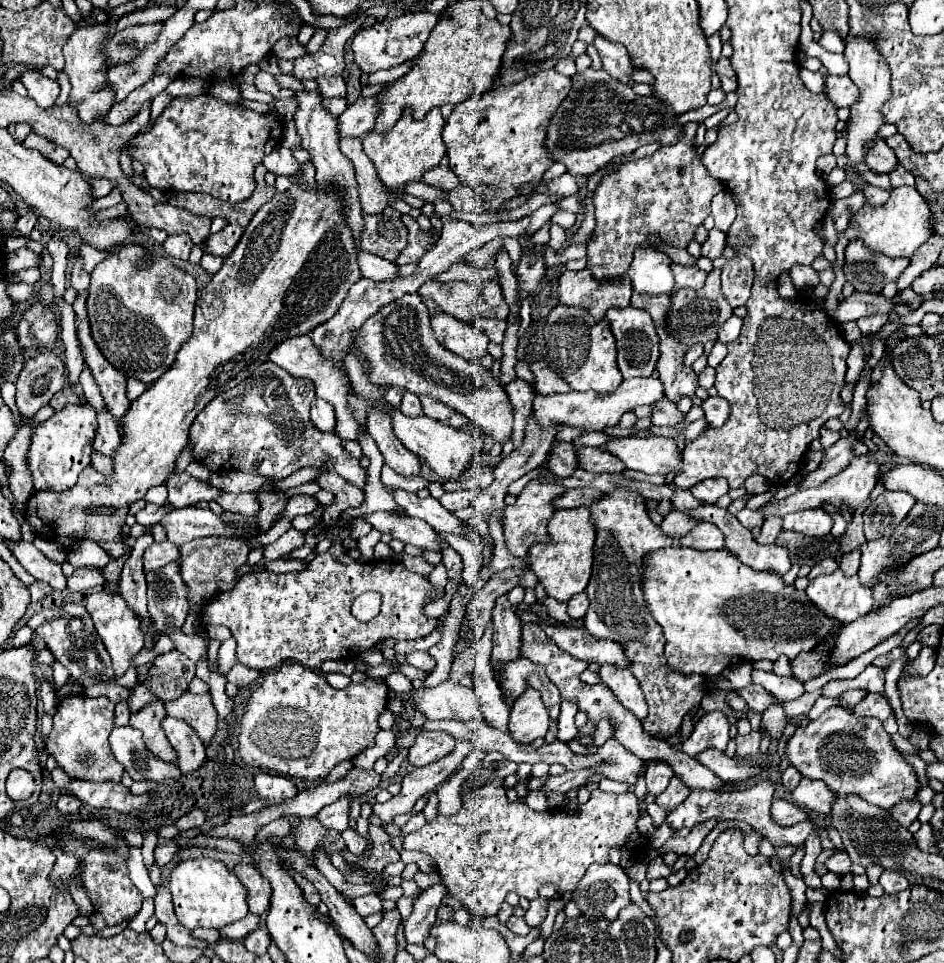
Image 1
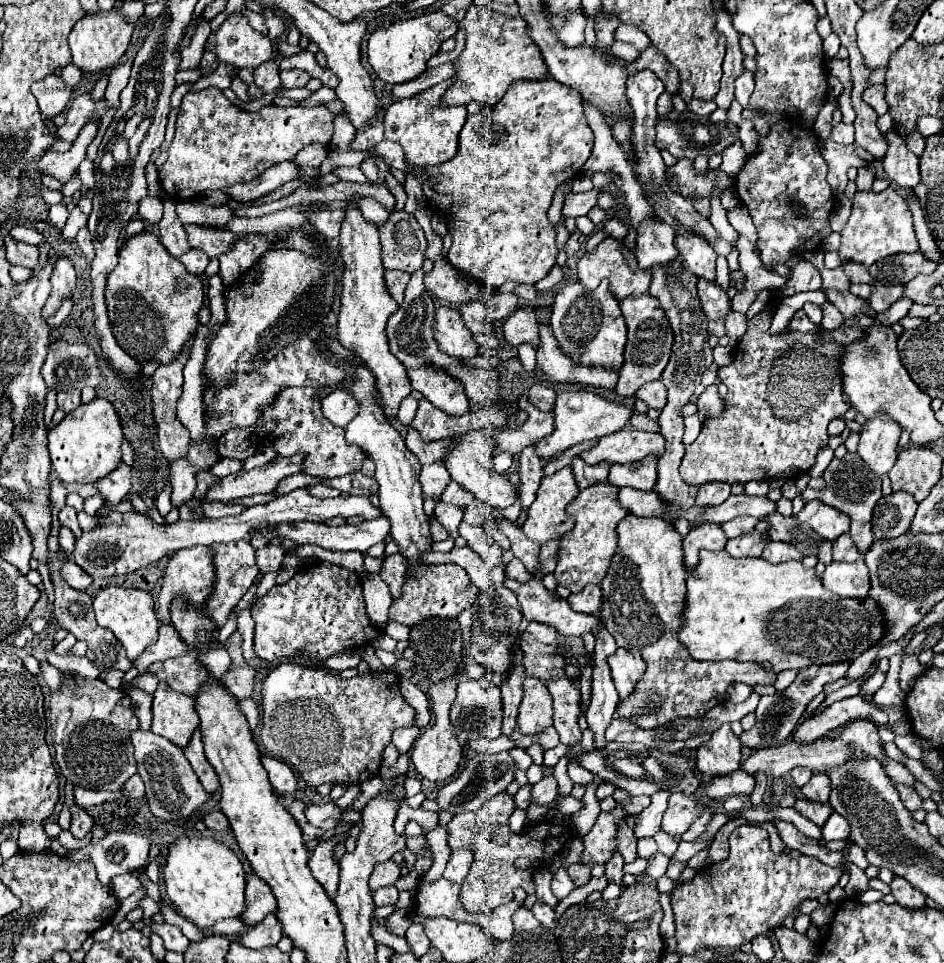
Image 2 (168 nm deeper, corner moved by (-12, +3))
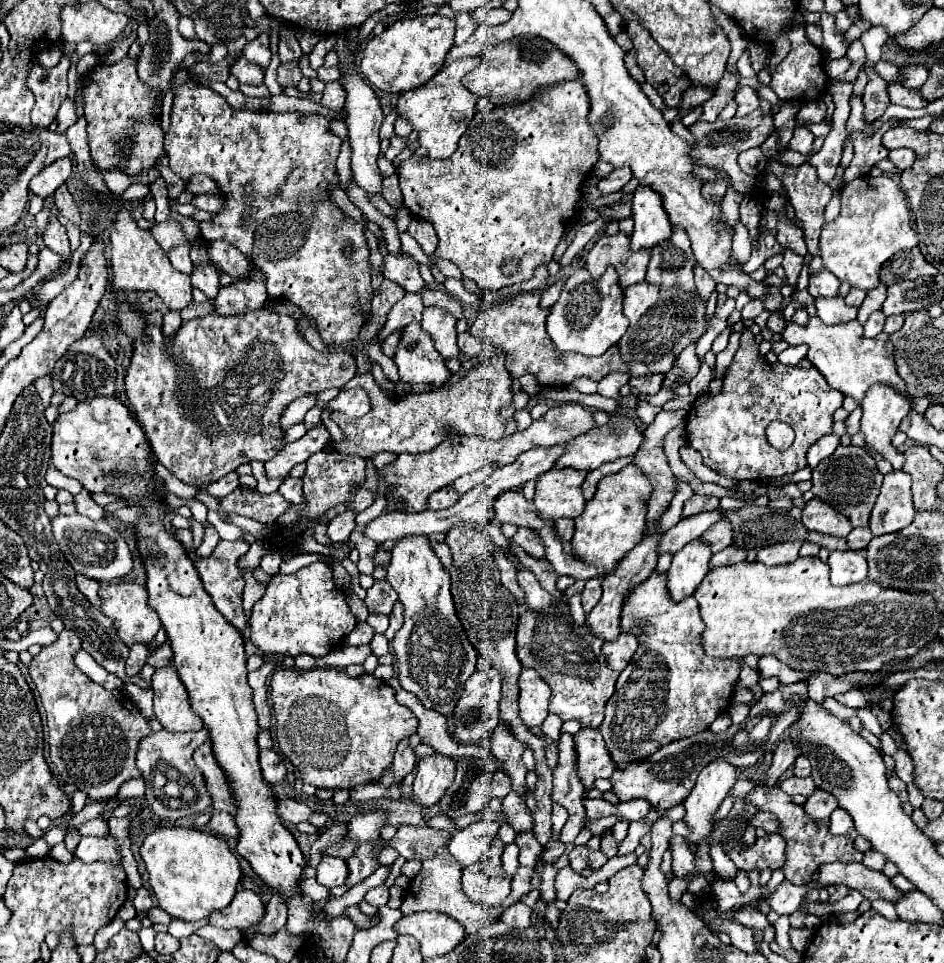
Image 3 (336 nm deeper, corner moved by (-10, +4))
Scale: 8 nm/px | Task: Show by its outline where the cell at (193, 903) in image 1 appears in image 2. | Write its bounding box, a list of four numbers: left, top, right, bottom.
[164,838,246,932]

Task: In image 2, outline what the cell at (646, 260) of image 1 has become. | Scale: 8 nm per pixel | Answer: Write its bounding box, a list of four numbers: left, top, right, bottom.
[636,218,678,270]

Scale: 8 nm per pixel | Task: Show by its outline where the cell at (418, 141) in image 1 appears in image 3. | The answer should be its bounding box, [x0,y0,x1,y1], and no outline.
[396,57,480,159]

